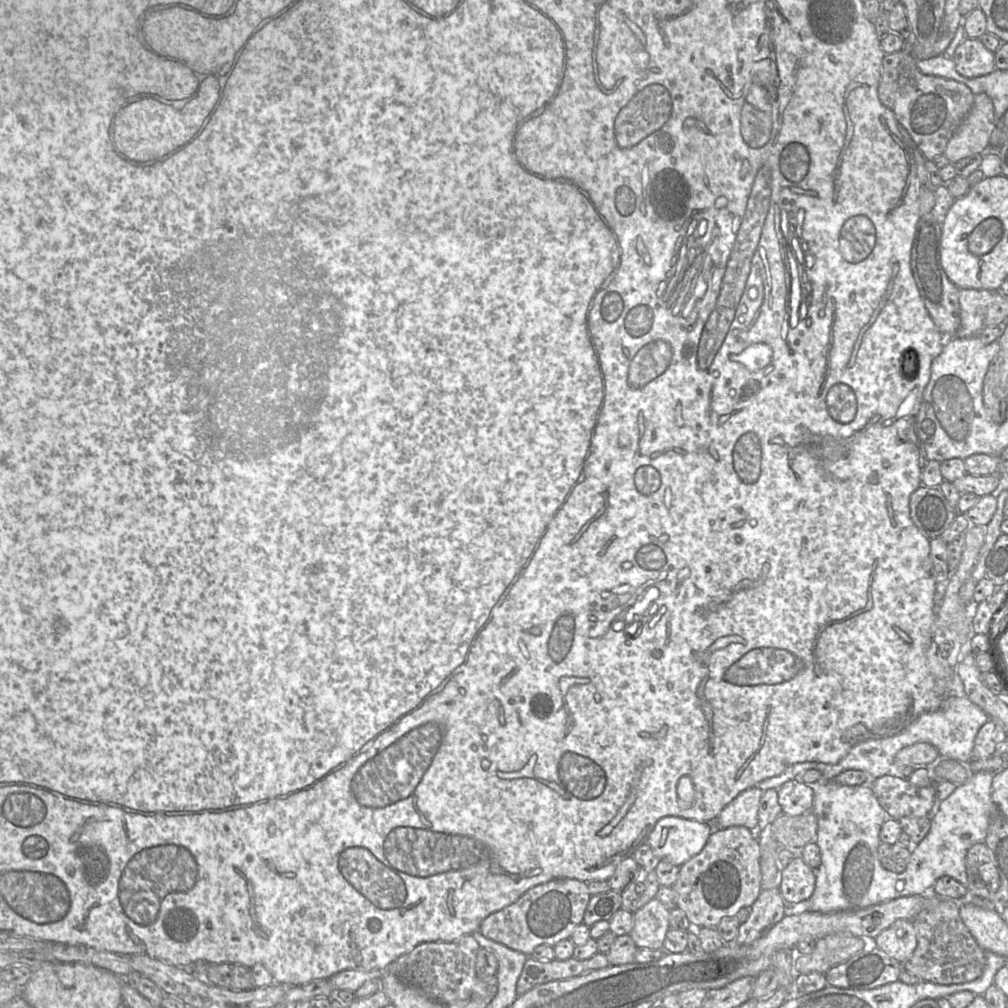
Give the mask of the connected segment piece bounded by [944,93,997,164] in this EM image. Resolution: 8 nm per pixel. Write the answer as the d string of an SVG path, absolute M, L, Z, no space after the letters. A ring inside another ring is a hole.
M985 93L976 94L971 110L947 143L945 157L951 164L955 164L972 155L983 155L991 148L990 137L996 128L996 121L991 98Z

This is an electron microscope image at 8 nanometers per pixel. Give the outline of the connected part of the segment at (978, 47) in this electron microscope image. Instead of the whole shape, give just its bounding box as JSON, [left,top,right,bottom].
[953,39,996,78]

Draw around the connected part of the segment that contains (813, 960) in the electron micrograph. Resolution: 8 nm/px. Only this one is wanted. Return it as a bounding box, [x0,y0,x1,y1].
[796,933,865,974]

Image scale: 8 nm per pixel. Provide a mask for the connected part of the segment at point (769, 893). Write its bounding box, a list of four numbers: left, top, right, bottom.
[733,888,784,945]

